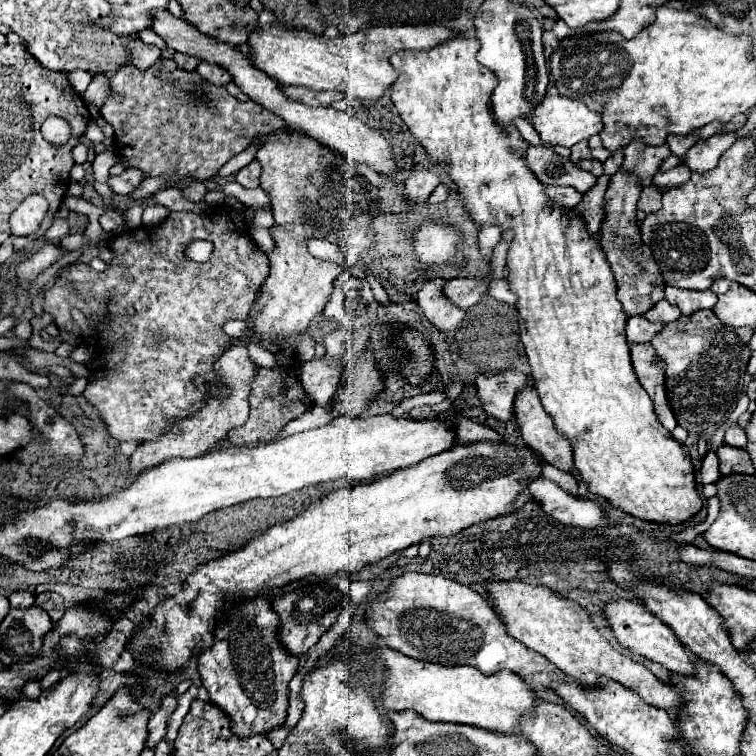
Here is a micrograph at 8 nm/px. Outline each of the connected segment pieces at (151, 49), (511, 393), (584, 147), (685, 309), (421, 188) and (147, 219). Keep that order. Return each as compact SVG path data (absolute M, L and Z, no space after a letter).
M138 38L136 40L130 40L128 46L130 46L132 64L138 66L140 70L146 70L148 66L152 66L162 56L162 50L158 46L148 46L148 44L144 44Z
M508 370L506 374L496 376L482 376L476 378L478 398L486 414L494 416L500 422L514 420L514 400L516 394L526 388L530 378L526 374Z
M582 140L582 142L574 144L570 150L572 150L572 154L570 154L570 160L572 160L572 162L578 162L578 160L582 160L582 158L590 158L588 140Z
M666 286L666 300L682 310L682 314L692 314L702 308L714 308L716 294L712 290L680 290Z
M418 168L406 178L404 184L406 184L404 186L404 198L408 198L408 200L426 200L432 194L432 190L440 184L440 178L430 168Z
M150 204L150 206L144 208L144 218L142 218L142 222L144 222L146 226L156 226L156 224L160 224L168 214L170 214L168 208L164 208L164 206L160 206L160 204Z

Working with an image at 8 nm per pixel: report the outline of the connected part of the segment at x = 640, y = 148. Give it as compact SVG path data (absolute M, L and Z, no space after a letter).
M634 138L624 148L624 164L626 170L634 170L642 178L642 186L652 184L652 176L658 172L660 164L670 156L670 148L666 144L648 146L640 138Z

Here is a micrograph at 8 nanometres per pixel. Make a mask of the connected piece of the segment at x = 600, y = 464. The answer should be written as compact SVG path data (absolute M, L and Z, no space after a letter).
M464 32L458 36L452 36L450 40L430 48L430 50L398 50L394 52L394 56L390 56L390 62L394 66L394 70L398 72L398 80L390 86L390 98L392 104L396 106L398 114L402 116L402 120L406 122L406 126L410 128L410 132L422 142L422 146L426 148L428 156L432 162L440 162L450 178L454 180L454 184L458 186L462 198L464 198L464 206L466 210L472 214L472 218L486 226L486 224L500 224L502 228L512 228L514 230L514 240L512 246L508 250L508 282L510 282L510 290L518 296L518 316L520 326L520 340L526 348L528 360L530 360L530 368L532 368L532 382L536 392L540 394L540 400L546 408L546 412L550 414L550 418L554 420L556 430L570 440L572 444L572 452L574 452L574 466L580 472L582 480L588 482L590 492L598 494L602 498L608 498L614 506L622 508L624 512L642 518L642 520L650 520L650 522L668 522L668 524L680 524L684 520L688 520L690 516L694 516L700 508L702 508L702 498L696 490L696 482L694 482L694 466L686 448L682 444L678 444L670 432L664 430L664 426L658 422L654 408L652 408L652 400L646 394L646 390L640 386L640 382L636 380L636 372L630 360L630 348L626 344L626 334L624 334L624 326L626 326L626 314L622 312L622 304L616 298L616 280L612 276L610 264L602 252L602 248L592 240L592 236L586 232L586 226L580 218L576 218L572 213L572 209L562 208L560 206L551 205L550 200L544 194L544 186L538 182L538 178L530 172L530 168L524 162L524 154L526 148L530 146L526 140L522 140L518 130L500 130L500 126L494 122L492 116L492 108L490 108L490 94L492 88L496 84L496 76L482 66L476 60L476 52L480 50L480 40L476 38L476 34L472 32Z

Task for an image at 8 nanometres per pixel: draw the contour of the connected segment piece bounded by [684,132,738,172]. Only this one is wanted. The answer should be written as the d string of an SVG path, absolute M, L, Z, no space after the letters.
M726 132L726 134L714 134L708 140L696 142L688 150L688 154L684 154L684 164L688 164L690 170L696 170L696 172L712 170L718 164L720 154L726 152L736 140L738 140L738 132Z

